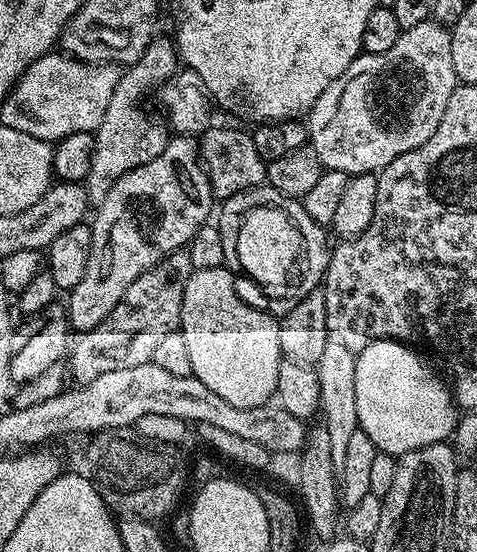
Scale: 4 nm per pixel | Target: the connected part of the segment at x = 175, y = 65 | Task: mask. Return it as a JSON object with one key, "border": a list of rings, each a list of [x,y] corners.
{"border":[[[158,35],[151,40],[140,59],[119,76],[116,91],[112,91],[112,103],[108,103],[108,111],[104,111],[104,119],[96,130],[92,171],[88,171],[84,182],[91,198],[101,199],[108,195],[110,188],[128,171],[156,159],[156,155],[164,151],[168,140],[167,126],[161,120],[153,121],[138,104],[145,99],[149,89],[157,90],[179,69],[180,58],[175,42]]]}

